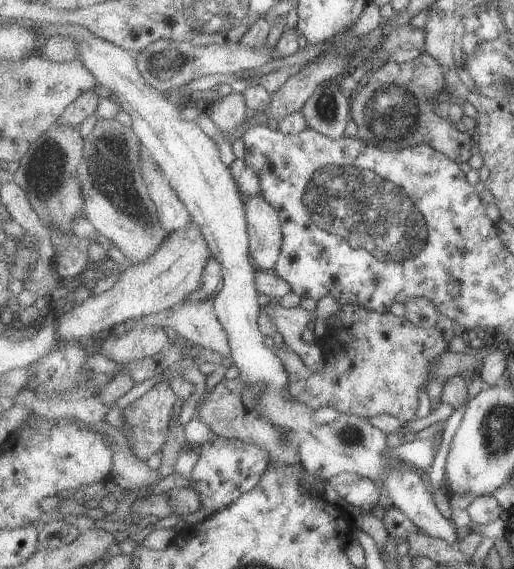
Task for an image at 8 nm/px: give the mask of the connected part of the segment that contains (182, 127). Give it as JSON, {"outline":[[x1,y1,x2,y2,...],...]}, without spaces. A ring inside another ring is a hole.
{"outline":[[37,22,35,30,39,30,44,39,63,35,78,42,79,60,95,73,99,84,112,90,112,98,132,116,133,128,142,138,145,148,157,159,160,168,192,212,194,220,204,228,212,254,222,266,224,287,213,299,219,318,230,334,233,360,245,383,266,385,260,399,257,398,256,407,274,427,284,433,285,446,297,447,306,470,324,481,329,482,341,473,357,473,373,479,382,492,387,491,395,505,403,509,427,534,448,540,451,545,462,542,455,522,435,505,435,498,425,479,409,464,399,459,389,460,385,456,389,436,375,426,371,419,342,413,331,424,320,425,315,422,314,408,288,395,290,372,277,352,265,344,266,334,260,325,262,304,259,298,263,293,258,285,259,268,250,249,248,206,233,169,221,160,221,150,215,140,195,121,187,122,183,118,183,105,171,104,166,94,145,78,139,58,133,51,125,50,95,34,89,27,75,23]]}

